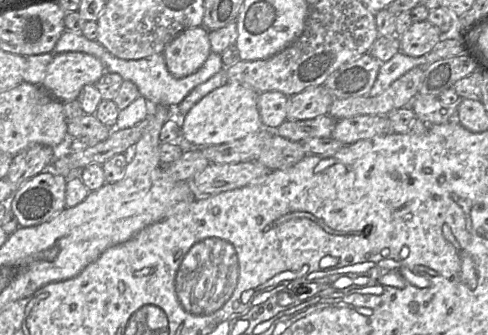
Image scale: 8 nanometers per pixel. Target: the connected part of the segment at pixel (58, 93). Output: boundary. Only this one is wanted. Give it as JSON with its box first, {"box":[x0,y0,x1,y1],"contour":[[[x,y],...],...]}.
{"box":[41,52,104,102],"contour":[[[63,52],[54,54],[41,87],[61,102],[77,99],[85,85],[96,84],[104,75],[103,63],[87,53]]]}

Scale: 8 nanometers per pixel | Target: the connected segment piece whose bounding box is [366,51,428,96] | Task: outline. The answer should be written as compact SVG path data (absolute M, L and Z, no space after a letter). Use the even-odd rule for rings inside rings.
M401 51L389 61L384 62L379 70L377 79L366 96L377 96L385 91L393 82L415 67L426 66L426 55L412 57Z

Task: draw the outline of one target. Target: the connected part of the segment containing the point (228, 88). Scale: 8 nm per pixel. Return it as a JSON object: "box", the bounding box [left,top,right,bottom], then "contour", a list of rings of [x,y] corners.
{"box":[179,83,263,148],"contour":[[[226,83],[214,89],[197,102],[188,113],[180,118],[181,139],[179,142],[183,143],[184,146],[188,148],[203,148],[240,140],[262,130],[263,124],[257,106],[257,97],[259,93],[262,92],[256,92],[238,83]]]}

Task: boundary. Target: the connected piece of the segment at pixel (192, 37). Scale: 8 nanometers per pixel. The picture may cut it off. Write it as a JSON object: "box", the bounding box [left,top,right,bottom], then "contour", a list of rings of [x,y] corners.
{"box":[164,26,211,78],"contour":[[[204,26],[186,28],[164,48],[168,71],[176,78],[195,73],[211,52],[208,30]]]}

